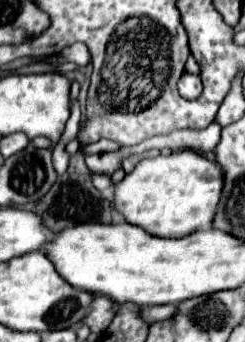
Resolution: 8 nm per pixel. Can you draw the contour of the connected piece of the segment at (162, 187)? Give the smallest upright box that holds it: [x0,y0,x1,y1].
[114,150,224,238]

